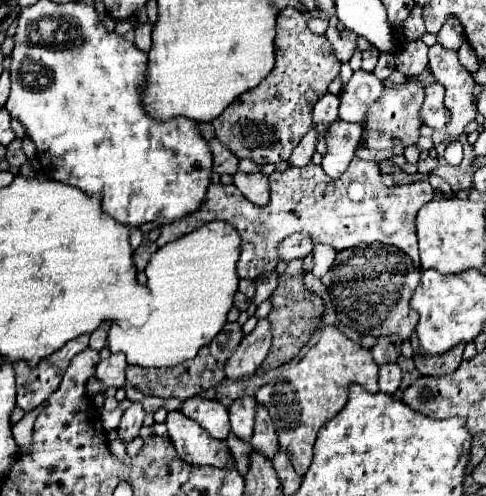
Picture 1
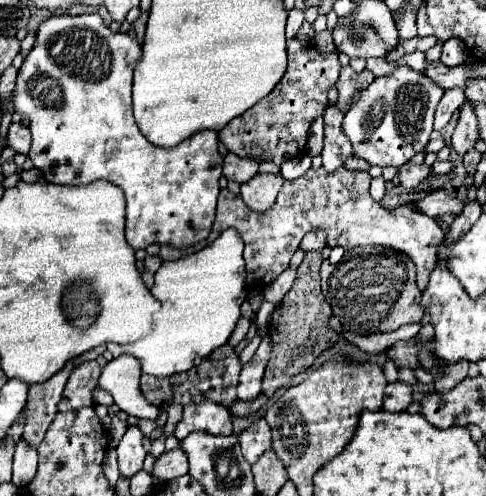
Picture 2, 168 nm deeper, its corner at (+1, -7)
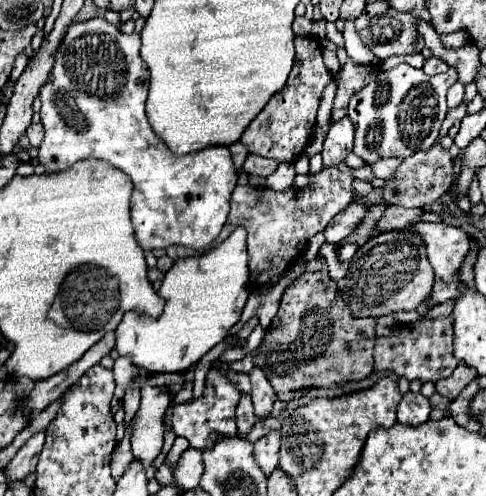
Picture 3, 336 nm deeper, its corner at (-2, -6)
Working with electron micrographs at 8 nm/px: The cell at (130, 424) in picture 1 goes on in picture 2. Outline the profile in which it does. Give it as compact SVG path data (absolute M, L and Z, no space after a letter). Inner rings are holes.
M138 426L128 428L128 432L120 440L116 452L118 452L118 464L120 464L122 478L130 480L134 474L138 474L142 470L142 464L144 464L144 458L148 452L144 450L142 432Z

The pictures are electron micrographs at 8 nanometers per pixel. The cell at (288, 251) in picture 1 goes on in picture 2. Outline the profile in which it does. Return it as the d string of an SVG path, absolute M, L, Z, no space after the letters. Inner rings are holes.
M314 230L314 232L308 232L300 244L300 248L304 252L310 252L310 250L322 250L326 246L326 232L324 230Z

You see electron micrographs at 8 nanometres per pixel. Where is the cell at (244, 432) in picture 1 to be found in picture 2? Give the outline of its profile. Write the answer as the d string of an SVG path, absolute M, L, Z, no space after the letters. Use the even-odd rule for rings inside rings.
M260 420L242 434L238 434L238 440L242 446L242 454L250 464L254 464L262 456L262 452L272 448L272 434L266 420Z

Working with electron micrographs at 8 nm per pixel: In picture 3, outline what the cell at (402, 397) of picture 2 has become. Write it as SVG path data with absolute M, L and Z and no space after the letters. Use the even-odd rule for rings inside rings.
M409 391L399 401L397 421L407 423L407 425L419 425L429 419L429 411L431 411L431 405L429 405L427 397L423 397L421 393Z

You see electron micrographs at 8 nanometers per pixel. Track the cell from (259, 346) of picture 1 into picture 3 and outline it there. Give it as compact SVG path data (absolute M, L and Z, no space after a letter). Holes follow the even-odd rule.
M253 367L253 371L249 373L249 379L251 379L251 399L253 399L253 405L255 405L255 415L265 417L271 411L271 407L277 399L275 391L269 385L261 367Z

